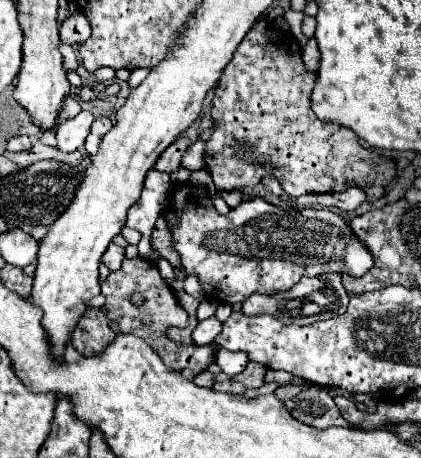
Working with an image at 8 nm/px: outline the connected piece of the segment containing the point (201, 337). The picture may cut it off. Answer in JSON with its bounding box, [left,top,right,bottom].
[192,316,222,346]

